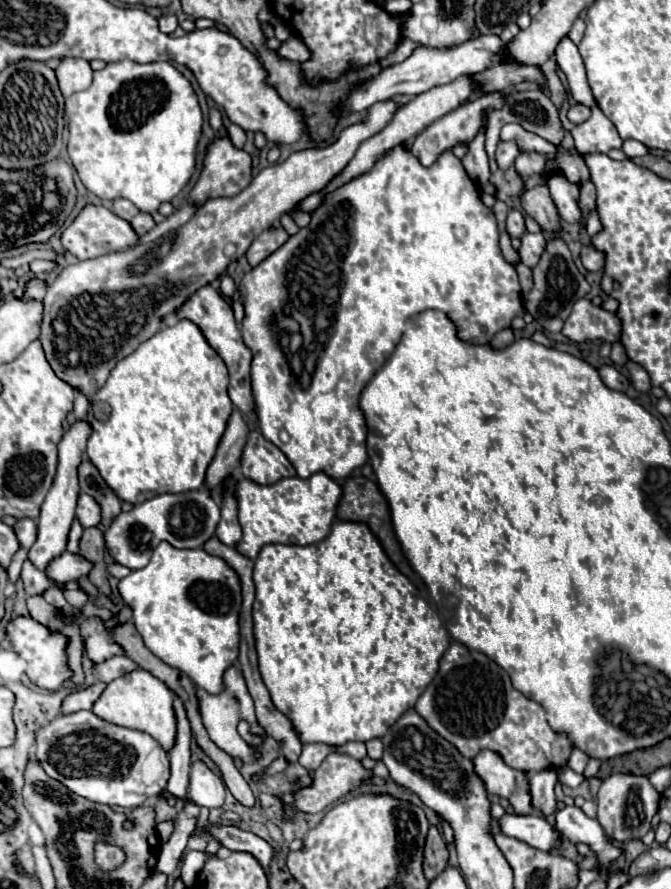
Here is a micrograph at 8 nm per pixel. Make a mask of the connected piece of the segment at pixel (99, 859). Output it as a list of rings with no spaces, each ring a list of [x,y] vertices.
[[[96,844],[96,864],[98,868],[102,868],[104,872],[114,870],[118,864],[122,864],[124,860],[124,852],[120,848],[114,848],[112,844]]]

